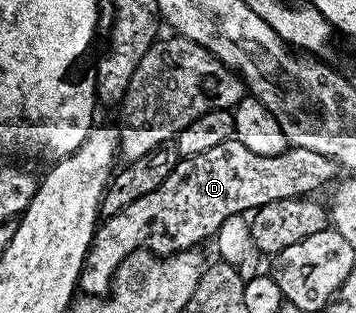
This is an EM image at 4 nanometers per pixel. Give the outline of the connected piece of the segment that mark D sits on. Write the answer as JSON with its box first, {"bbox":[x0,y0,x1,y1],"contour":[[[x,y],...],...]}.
{"bbox":[78,139,338,297],"contour":[[[235,139],[218,143],[218,147],[210,147],[210,151],[202,151],[202,155],[180,157],[166,175],[162,187],[150,191],[150,195],[142,195],[130,207],[118,211],[118,215],[105,217],[96,226],[96,234],[88,246],[88,256],[84,258],[84,266],[80,272],[78,289],[81,294],[90,297],[103,297],[112,287],[112,277],[116,269],[131,253],[147,251],[158,257],[167,257],[169,253],[183,253],[185,249],[199,246],[199,241],[215,238],[216,229],[228,217],[247,214],[249,211],[261,209],[266,203],[285,201],[291,197],[312,195],[319,185],[324,185],[338,173],[336,162],[318,151],[310,151],[310,147],[292,145],[285,147],[276,155],[258,155],[250,151]]]}

